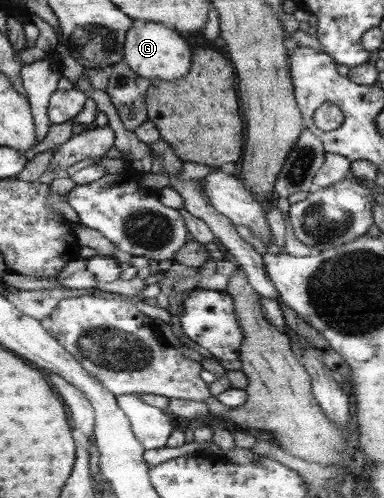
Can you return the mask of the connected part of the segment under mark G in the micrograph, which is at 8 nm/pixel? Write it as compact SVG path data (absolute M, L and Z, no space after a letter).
M135 21L135 26L128 30L123 48L124 62L142 78L148 78L150 81L159 79L162 81L180 80L187 77L191 70L192 46L188 44L185 36L179 31L170 27L166 28L164 24L156 22Z

